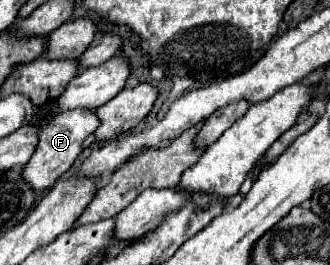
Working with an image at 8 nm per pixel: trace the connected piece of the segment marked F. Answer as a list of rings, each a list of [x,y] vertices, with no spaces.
[[[93,110],[65,112],[65,114],[55,116],[49,124],[41,126],[39,144],[35,148],[35,154],[31,156],[31,160],[21,170],[23,180],[27,180],[27,184],[31,184],[35,194],[49,190],[71,168],[71,164],[75,162],[75,158],[83,150],[83,140],[87,136],[91,136],[97,130],[97,126],[99,126],[99,118],[93,114]]]

